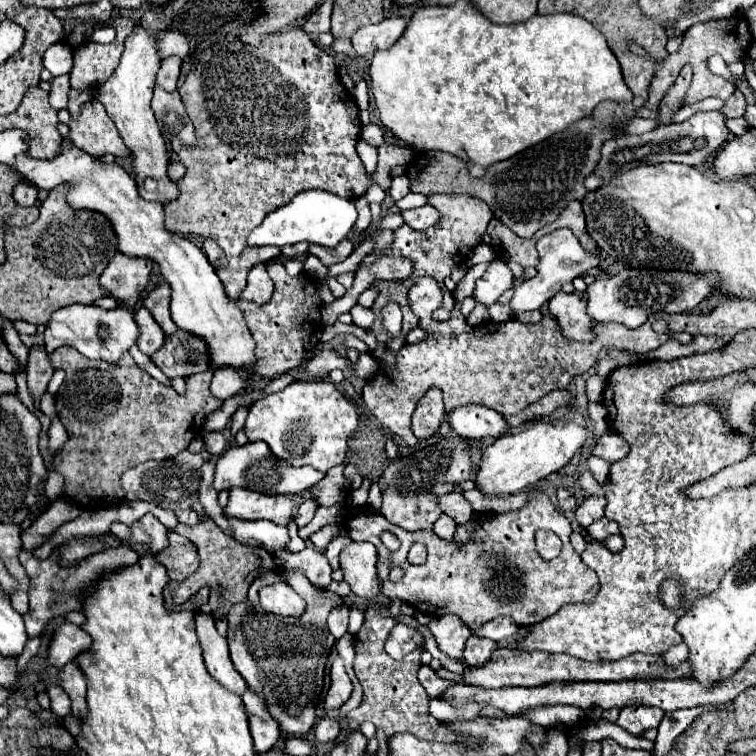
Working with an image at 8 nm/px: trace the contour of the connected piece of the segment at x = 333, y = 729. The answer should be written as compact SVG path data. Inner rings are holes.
M323 718L315 728L317 742L329 742L329 740L335 740L337 736L339 736L339 724L329 720L329 718Z

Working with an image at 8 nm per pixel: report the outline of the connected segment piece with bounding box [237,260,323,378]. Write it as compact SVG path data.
M277 260L267 264L267 272L275 282L275 292L267 304L253 304L249 300L237 300L243 318L249 326L253 340L257 342L255 354L255 374L263 378L275 378L291 368L297 368L305 360L303 336L313 334L321 328L321 298L317 294L317 280L311 274L301 272L299 276L289 276L285 266Z

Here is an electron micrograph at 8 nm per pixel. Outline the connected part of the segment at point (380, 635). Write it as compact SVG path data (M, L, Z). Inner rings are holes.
M369 606L365 622L355 636L355 674L359 676L359 682L363 686L363 702L359 708L351 710L345 720L357 720L361 722L373 722L377 728L383 728L387 736L393 736L397 732L409 732L413 736L433 736L433 740L453 742L457 736L441 726L441 738L439 738L439 722L429 716L429 696L423 690L423 686L417 680L419 670L419 656L421 648L407 654L401 660L393 660L385 650L385 638L387 632L395 626L393 618L381 618L379 606Z

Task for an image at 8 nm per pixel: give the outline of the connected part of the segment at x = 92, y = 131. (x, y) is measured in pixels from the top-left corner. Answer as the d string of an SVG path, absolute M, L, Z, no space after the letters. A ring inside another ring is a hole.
M99 100L85 102L79 116L71 118L69 130L73 144L95 158L101 158L105 154L125 158L131 154Z

